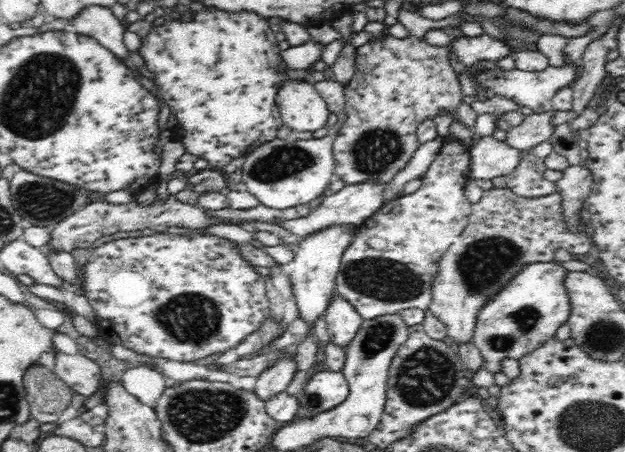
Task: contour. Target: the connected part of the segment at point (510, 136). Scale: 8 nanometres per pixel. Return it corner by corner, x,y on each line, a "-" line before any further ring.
544,112
544,114
529,114
523,119
523,122
507,131
503,142
507,142
512,148
525,150
533,148
544,140
549,140
549,136
554,128
551,128
550,119
553,114

